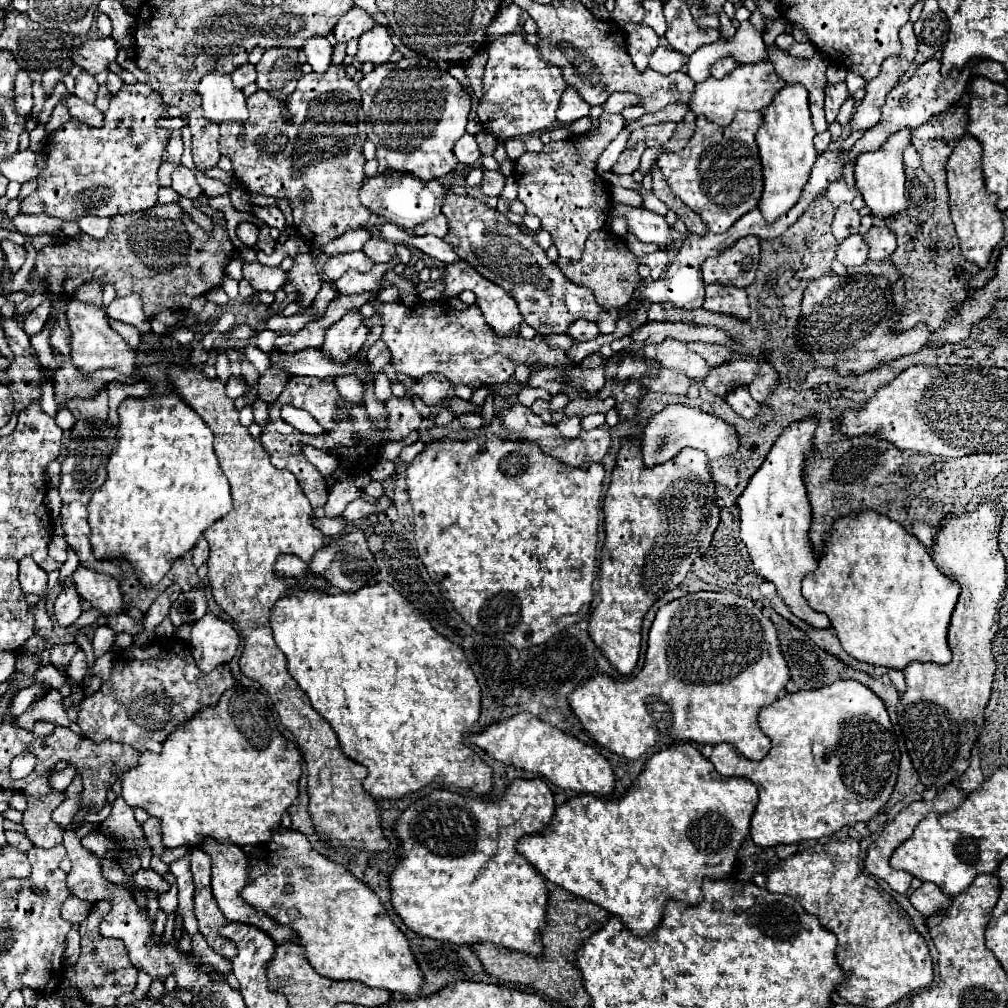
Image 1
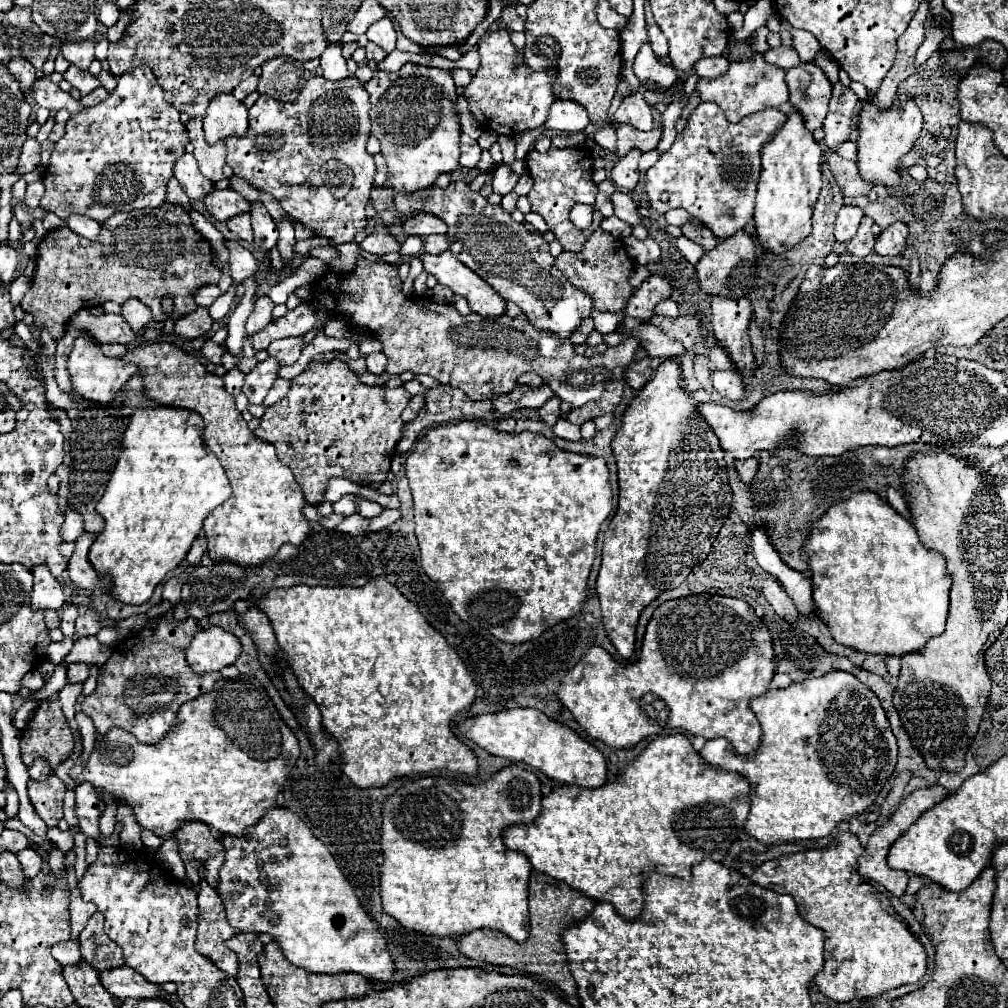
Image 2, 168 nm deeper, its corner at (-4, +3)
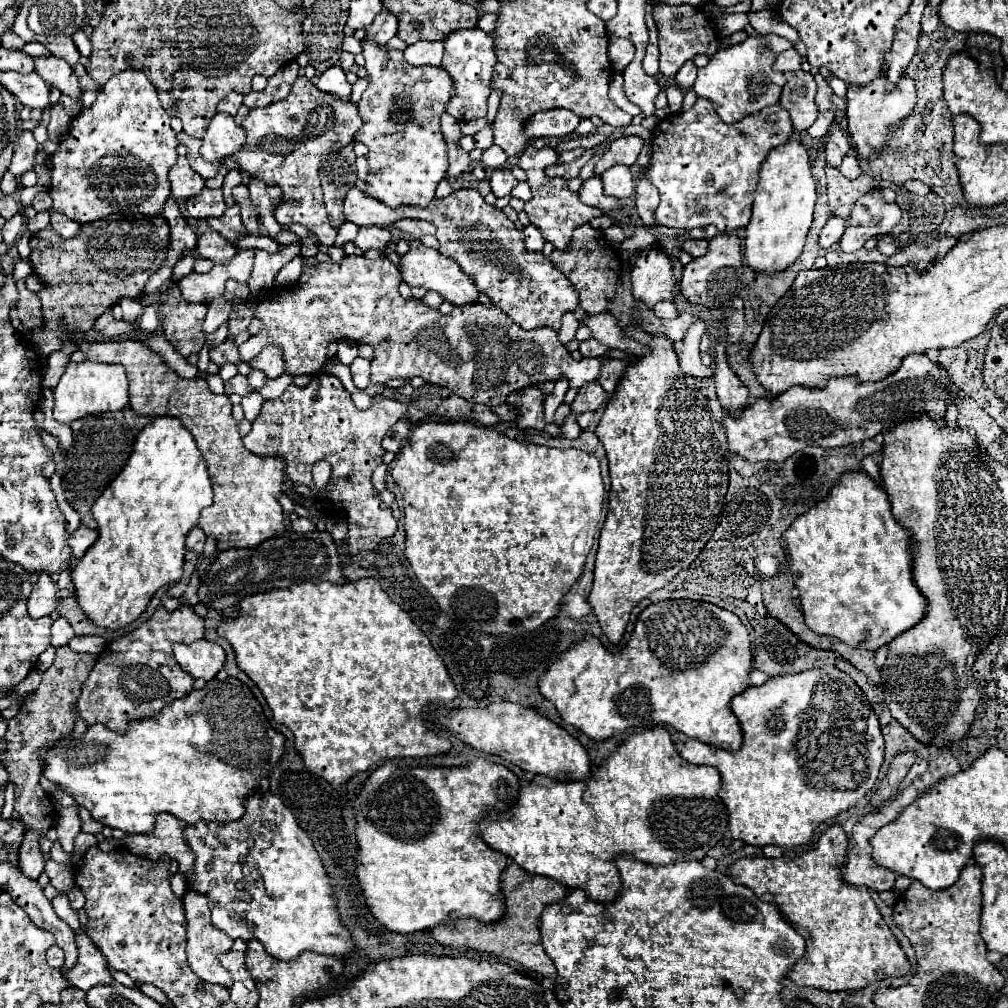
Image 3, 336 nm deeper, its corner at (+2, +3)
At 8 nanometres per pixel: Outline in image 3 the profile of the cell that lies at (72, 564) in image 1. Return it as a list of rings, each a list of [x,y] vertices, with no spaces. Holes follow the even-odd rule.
[[[69,504],[61,506],[61,512],[63,512],[63,516],[65,516],[67,530],[69,530],[69,532],[75,532],[75,530],[77,530],[77,526],[79,526],[79,514],[77,514]]]

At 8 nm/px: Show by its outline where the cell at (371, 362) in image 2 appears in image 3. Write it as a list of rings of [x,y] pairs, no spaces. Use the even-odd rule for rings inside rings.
[[[355,358],[351,364],[351,376],[353,376],[353,384],[361,390],[365,390],[369,386],[369,366],[371,362],[365,358]]]

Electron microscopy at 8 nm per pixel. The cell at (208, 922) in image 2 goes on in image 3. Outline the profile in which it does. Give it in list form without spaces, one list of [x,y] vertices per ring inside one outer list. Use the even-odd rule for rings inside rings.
[[[189,890],[185,896],[183,896],[183,906],[185,906],[185,916],[187,916],[187,924],[189,924],[189,930],[187,930],[187,960],[189,960],[189,966],[191,970],[211,982],[211,984],[219,984],[219,986],[225,986],[225,988],[231,988],[231,974],[219,964],[219,956],[223,952],[229,952],[231,946],[233,946],[233,940],[227,938],[227,934],[223,934],[221,930],[215,930],[215,926],[211,926],[211,912],[209,912],[209,906],[207,906],[207,898]]]

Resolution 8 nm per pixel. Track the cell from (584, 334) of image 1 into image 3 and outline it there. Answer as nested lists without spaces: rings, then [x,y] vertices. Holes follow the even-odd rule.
[[[565,312],[563,318],[561,318],[561,330],[559,330],[559,340],[563,344],[567,344],[569,340],[575,340],[575,332],[579,328],[579,320],[571,314],[571,312]]]

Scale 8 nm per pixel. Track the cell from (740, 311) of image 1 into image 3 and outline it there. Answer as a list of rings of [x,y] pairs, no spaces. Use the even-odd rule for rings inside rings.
[[[721,340],[715,346],[715,388],[717,388],[717,398],[723,406],[723,410],[727,414],[735,414],[739,416],[739,412],[743,408],[747,408],[749,404],[749,390],[739,382],[739,378],[733,374],[733,370],[727,364],[727,356],[725,356],[725,346],[727,342]]]

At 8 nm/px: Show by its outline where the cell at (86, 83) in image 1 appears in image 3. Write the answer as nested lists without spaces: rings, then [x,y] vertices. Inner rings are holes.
[[[39,56],[35,58],[35,72],[47,82],[47,86],[57,88],[61,94],[67,94],[73,100],[81,96],[79,78],[65,60],[59,60],[57,56]]]

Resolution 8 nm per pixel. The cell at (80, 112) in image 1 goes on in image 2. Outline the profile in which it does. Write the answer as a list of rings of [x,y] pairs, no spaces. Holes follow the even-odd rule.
[[[41,76],[35,80],[33,84],[33,100],[47,108],[47,110],[69,110],[71,114],[77,114],[81,110],[85,110],[85,106],[81,104],[81,100],[75,100],[69,92],[63,92],[49,76]]]

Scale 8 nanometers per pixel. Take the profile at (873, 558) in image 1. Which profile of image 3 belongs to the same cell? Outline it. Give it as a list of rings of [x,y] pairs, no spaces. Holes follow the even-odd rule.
[[[847,472],[847,476],[843,476],[843,480],[839,480],[839,484],[835,484],[835,488],[831,488],[827,500],[821,500],[815,508],[809,508],[805,514],[797,516],[791,524],[791,528],[787,528],[787,532],[783,532],[781,538],[781,546],[787,550],[787,566],[789,572],[793,574],[793,582],[795,588],[799,590],[799,602],[801,602],[801,612],[805,618],[807,628],[811,628],[815,634],[821,636],[833,636],[845,644],[857,646],[857,648],[867,648],[867,650],[877,650],[883,644],[889,644],[895,636],[903,634],[905,630],[913,628],[927,612],[927,600],[925,596],[917,590],[917,586],[913,584],[913,572],[911,572],[911,538],[909,538],[909,530],[899,526],[899,522],[893,518],[891,514],[891,502],[887,492],[867,474],[867,472]]]

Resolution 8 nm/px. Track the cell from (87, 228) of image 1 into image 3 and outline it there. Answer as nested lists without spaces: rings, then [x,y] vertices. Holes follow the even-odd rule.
[[[51,212],[51,228],[63,238],[73,238],[79,232],[79,224],[75,224],[73,220],[59,212]]]

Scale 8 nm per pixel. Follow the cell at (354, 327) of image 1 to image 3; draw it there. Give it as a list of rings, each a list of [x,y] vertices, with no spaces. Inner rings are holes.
[[[325,374],[325,376],[315,378],[313,384],[309,384],[307,388],[297,388],[295,384],[291,384],[281,394],[281,398],[265,400],[261,414],[253,422],[253,430],[243,438],[243,444],[249,452],[255,452],[255,454],[279,454],[279,456],[283,454],[287,460],[289,480],[295,484],[307,484],[309,488],[313,486],[313,478],[311,478],[313,464],[321,458],[331,460],[333,474],[331,474],[331,484],[327,488],[327,504],[323,504],[323,510],[327,514],[341,514],[347,520],[349,530],[345,536],[345,552],[349,556],[355,556],[359,552],[373,550],[381,540],[391,538],[397,530],[397,520],[393,518],[391,508],[379,500],[379,492],[371,484],[371,472],[381,464],[381,458],[385,454],[381,446],[383,436],[397,420],[405,416],[405,410],[407,410],[407,404],[391,400],[391,398],[383,398],[379,394],[373,398],[373,404],[367,410],[359,410],[355,408],[341,380],[337,376]]]

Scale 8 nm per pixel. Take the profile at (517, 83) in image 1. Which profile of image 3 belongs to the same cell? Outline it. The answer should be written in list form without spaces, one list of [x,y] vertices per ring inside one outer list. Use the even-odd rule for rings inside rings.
[[[471,28],[463,32],[451,32],[447,40],[443,40],[445,54],[441,60],[441,68],[449,72],[455,84],[455,96],[447,104],[447,114],[455,116],[457,120],[473,120],[487,114],[487,96],[489,96],[489,82],[495,66],[495,52],[493,52],[493,36],[483,30]]]

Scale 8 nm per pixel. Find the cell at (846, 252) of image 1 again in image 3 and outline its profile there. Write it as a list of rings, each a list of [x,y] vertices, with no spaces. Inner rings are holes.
[[[873,190],[855,202],[839,246],[843,252],[855,252],[863,248],[869,238],[889,234],[899,220],[901,208],[897,202],[885,202],[879,190]]]

